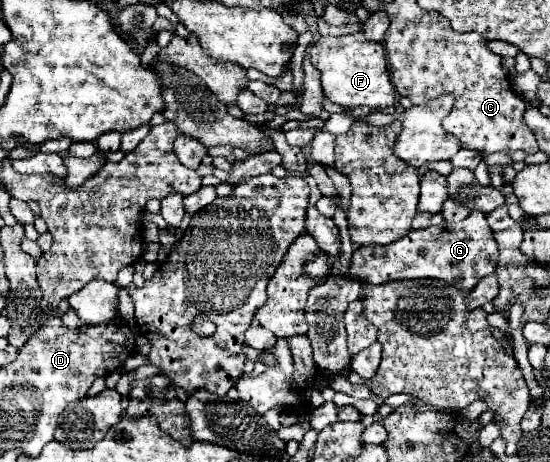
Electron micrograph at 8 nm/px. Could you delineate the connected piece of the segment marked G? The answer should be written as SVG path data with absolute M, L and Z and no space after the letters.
M470 212L470 216L458 224L440 224L422 230L410 230L404 238L386 246L362 246L352 254L350 262L352 278L370 284L384 284L390 280L410 280L410 278L436 278L444 280L450 286L456 286L458 290L472 290L484 276L495 271L499 256L493 232L490 232L486 221L482 212Z

